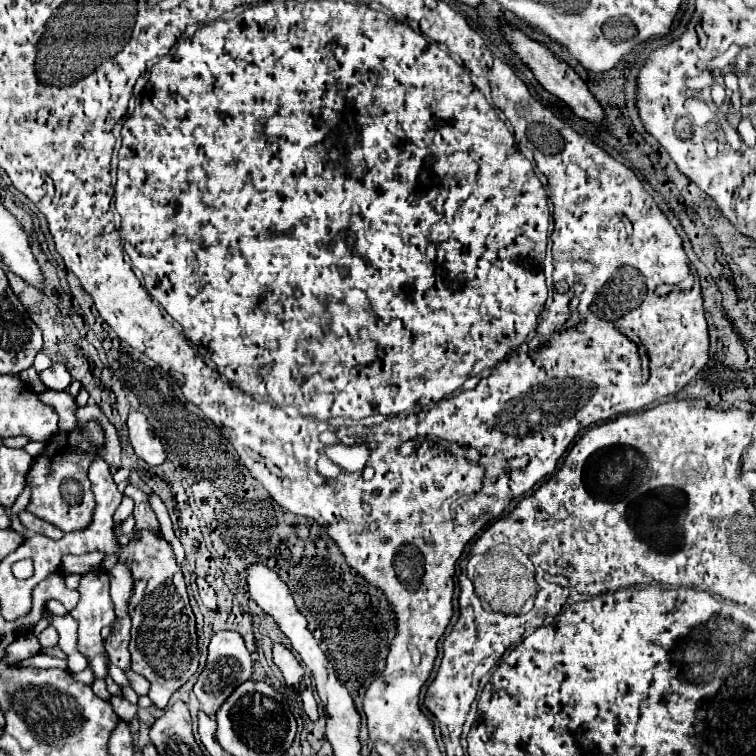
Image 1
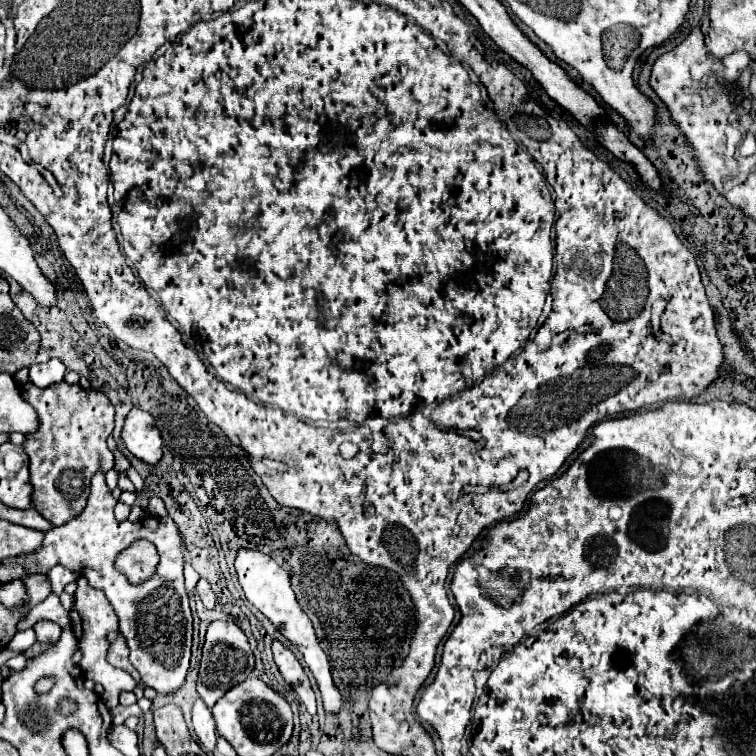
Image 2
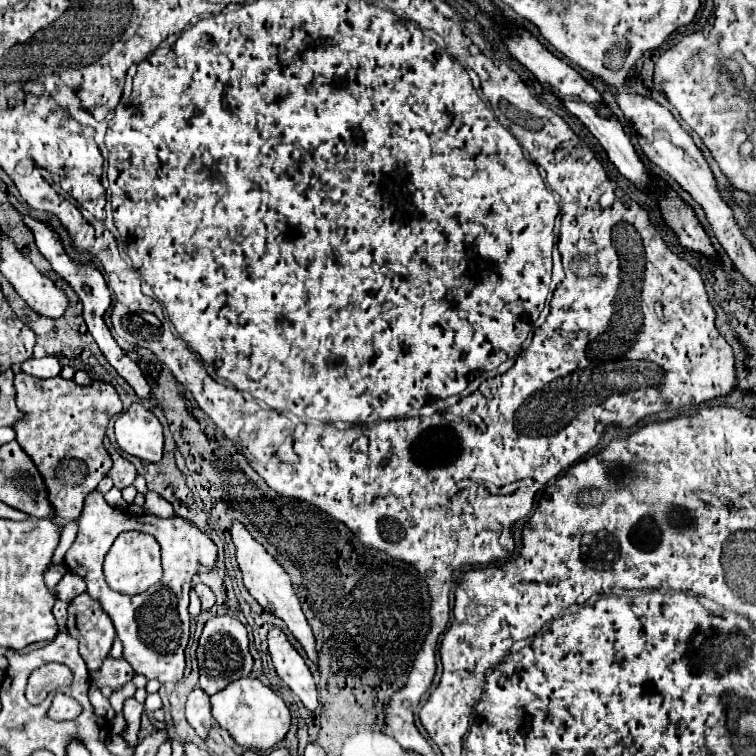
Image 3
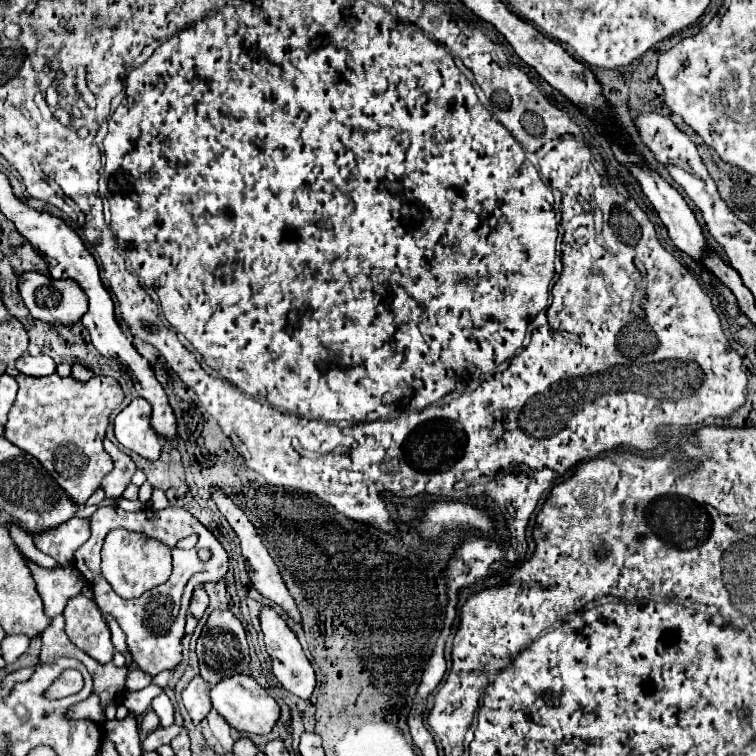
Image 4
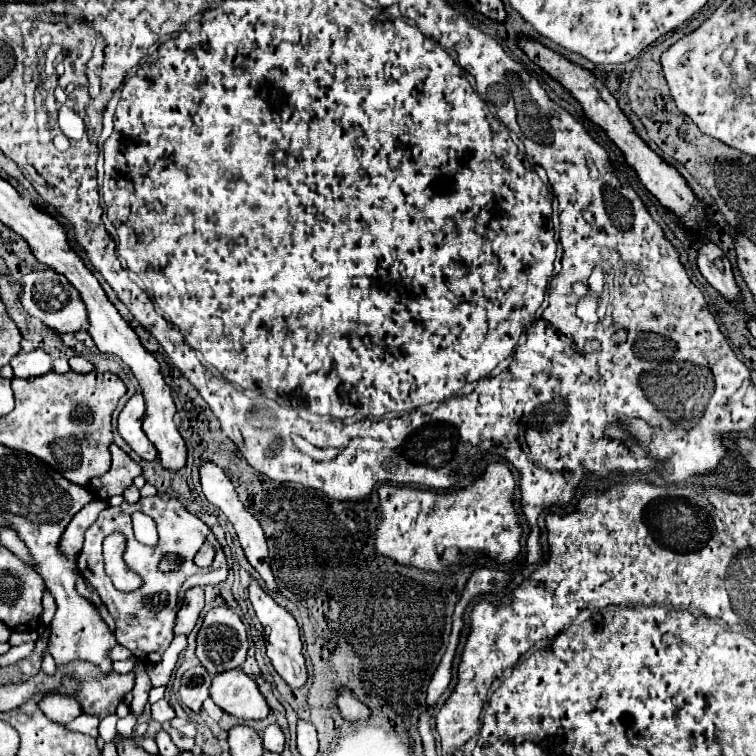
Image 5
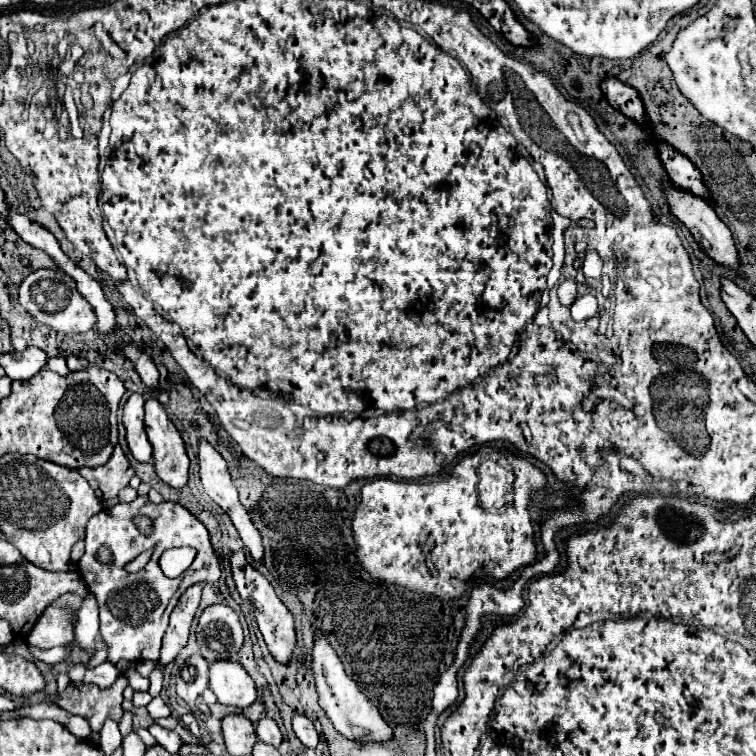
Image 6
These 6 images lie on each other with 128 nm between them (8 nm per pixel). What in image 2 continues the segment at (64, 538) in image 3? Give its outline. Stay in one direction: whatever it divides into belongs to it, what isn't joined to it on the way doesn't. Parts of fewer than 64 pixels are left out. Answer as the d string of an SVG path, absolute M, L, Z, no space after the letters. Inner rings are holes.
M54 566L50 569L47 576L51 582L52 592L60 596L61 592L64 591L64 587L67 583L71 581L76 581L78 579L78 574L71 574L70 569L63 566Z

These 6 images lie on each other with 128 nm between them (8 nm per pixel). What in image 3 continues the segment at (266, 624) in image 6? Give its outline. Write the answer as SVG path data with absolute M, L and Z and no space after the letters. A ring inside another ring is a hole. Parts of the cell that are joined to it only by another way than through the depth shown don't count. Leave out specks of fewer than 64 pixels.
M272 628L268 634L268 652L272 656L274 668L278 676L286 682L286 686L302 700L302 704L314 712L318 706L318 692L308 670L304 658L292 648L288 638L280 628Z

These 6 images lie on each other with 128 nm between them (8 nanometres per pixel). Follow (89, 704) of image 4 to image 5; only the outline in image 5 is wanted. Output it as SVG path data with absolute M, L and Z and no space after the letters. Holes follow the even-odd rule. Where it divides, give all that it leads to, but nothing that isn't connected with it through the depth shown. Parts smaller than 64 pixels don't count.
M58 694L46 696L40 702L40 708L50 720L60 722L60 724L68 724L74 718L78 718L80 714L84 714L84 708L76 698L66 698L66 696L58 696Z

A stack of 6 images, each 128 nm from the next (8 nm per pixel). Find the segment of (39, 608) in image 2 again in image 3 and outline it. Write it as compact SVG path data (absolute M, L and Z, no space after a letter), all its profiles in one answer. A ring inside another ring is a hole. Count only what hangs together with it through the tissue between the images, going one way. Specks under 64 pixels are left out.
M50 564L50 566L46 568L46 586L50 588L50 592L52 592L54 596L56 596L56 592L54 592L54 590L56 590L56 584L60 582L60 578L62 578L64 574L66 574L64 566L52 566L52 564Z

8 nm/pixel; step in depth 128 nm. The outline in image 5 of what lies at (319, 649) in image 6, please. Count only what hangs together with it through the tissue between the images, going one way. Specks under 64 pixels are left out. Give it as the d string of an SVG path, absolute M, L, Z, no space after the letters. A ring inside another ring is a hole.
M340 690L338 698L336 698L336 704L338 704L342 716L348 718L348 720L352 720L352 722L356 722L356 720L366 720L366 718L370 716L370 710L368 710L362 702L358 702L358 700L354 698L354 694L350 694L350 692L346 692L346 690Z

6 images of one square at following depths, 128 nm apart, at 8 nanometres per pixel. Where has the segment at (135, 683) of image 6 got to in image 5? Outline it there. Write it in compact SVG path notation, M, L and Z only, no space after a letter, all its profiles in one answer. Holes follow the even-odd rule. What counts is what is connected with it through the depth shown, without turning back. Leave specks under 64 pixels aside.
M136 662L136 666L134 666L134 674L136 674L136 684L134 684L134 690L132 690L132 694L134 694L132 710L134 710L134 714L140 716L144 704L148 702L148 692L150 692L150 688L152 688L152 684L150 684L150 678L148 678L148 674L146 674L144 664Z

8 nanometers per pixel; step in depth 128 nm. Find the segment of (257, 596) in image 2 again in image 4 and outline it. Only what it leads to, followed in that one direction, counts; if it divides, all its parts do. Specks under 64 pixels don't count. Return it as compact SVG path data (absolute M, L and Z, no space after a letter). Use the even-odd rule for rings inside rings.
M218 488L212 490L212 496L214 496L214 502L218 504L220 512L222 512L224 518L228 520L228 524L232 526L232 530L234 530L236 536L240 538L242 556L244 556L244 560L246 560L246 564L248 564L248 576L250 576L252 586L254 586L264 598L268 598L268 600L272 600L274 604L278 604L290 618L294 618L294 620L300 624L302 620L300 620L300 612L298 612L298 608L296 608L296 602L294 602L294 598L290 596L290 592L288 592L288 588L286 588L286 584L284 584L284 580L282 580L282 576L280 576L280 572L278 572L278 566L274 564L274 560L270 558L268 550L264 548L264 544L262 544L256 528L252 526L252 522L250 522L250 520L244 516L244 512L242 512L240 508L236 508L236 504L232 504L232 500L228 500L228 496L224 496L224 492L220 492Z

